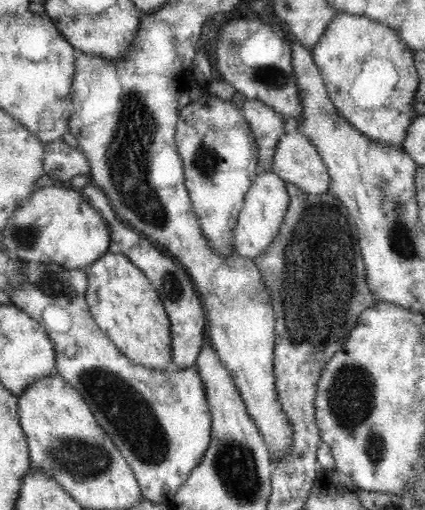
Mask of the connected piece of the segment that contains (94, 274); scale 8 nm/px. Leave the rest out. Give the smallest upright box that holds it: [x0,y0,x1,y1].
[85,249,173,371]

